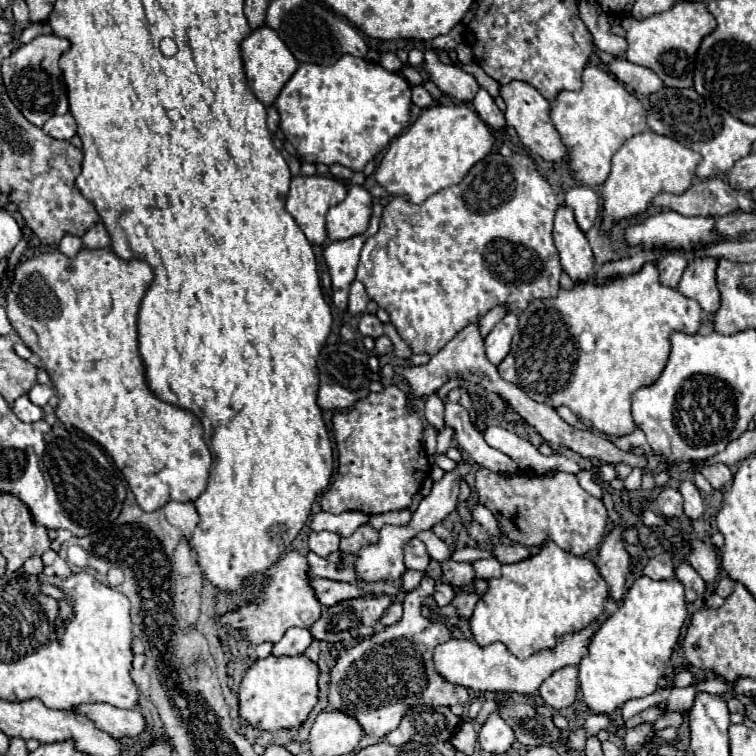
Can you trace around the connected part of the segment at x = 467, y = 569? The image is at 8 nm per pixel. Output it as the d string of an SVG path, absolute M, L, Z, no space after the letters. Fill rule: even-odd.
M450 559L442 563L442 571L444 571L444 579L452 585L464 585L474 579L474 569L470 563L456 563Z

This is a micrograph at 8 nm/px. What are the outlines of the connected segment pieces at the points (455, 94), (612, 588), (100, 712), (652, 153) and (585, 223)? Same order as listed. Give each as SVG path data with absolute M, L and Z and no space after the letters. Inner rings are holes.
M426 49L424 57L426 57L426 71L430 73L430 79L440 87L444 95L450 95L460 103L470 103L476 97L480 85L474 79L474 75L462 71L460 67L440 63L440 59L432 49Z
M626 525L612 529L610 535L604 537L602 547L596 557L596 567L602 579L608 585L608 597L614 601L622 601L626 593L626 577L630 573L630 555L626 551L626 543L622 539L622 531Z
M96 703L96 705L82 705L76 709L76 713L84 713L86 717L92 717L100 729L106 733L112 733L112 737L138 737L146 727L148 721L138 709L118 709L112 705Z
M652 131L630 137L612 159L612 173L602 185L602 233L608 233L614 223L644 213L658 193L684 193L694 179L694 171L700 163L700 153L660 137Z
M576 185L568 189L564 195L564 205L574 211L576 223L584 233L594 225L600 213L600 197L594 193L594 189L584 185Z

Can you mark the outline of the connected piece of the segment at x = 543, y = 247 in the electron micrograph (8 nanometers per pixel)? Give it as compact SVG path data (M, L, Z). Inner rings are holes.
M490 153L482 161L478 161L458 185L452 185L448 189L442 189L442 191L434 193L422 205L412 205L402 197L392 197L390 203L384 207L384 213L380 217L378 233L364 243L364 249L360 253L360 265L358 265L358 277L356 279L364 283L368 297L372 301L376 301L378 307L388 311L392 325L398 329L400 337L406 341L406 345L414 353L436 355L448 341L452 341L456 337L456 333L460 333L466 325L478 323L490 309L494 309L498 305L504 307L508 313L514 313L514 311L524 311L534 299L556 297L556 293L560 289L558 279L562 275L558 249L554 247L554 239L552 239L552 227L554 227L556 209L558 209L556 195L552 193L548 181L536 171L536 165L534 165L534 161L530 157L518 155L518 153L512 153L510 157L504 157L500 153Z

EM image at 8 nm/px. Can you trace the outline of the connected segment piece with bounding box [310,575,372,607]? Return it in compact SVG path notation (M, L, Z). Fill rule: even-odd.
M310 577L310 587L314 589L316 599L324 605L324 607L332 607L340 601L346 599L356 599L356 597L372 597L370 593L364 593L362 589L358 589L358 585L354 583L342 583L342 581L328 581L322 577Z

